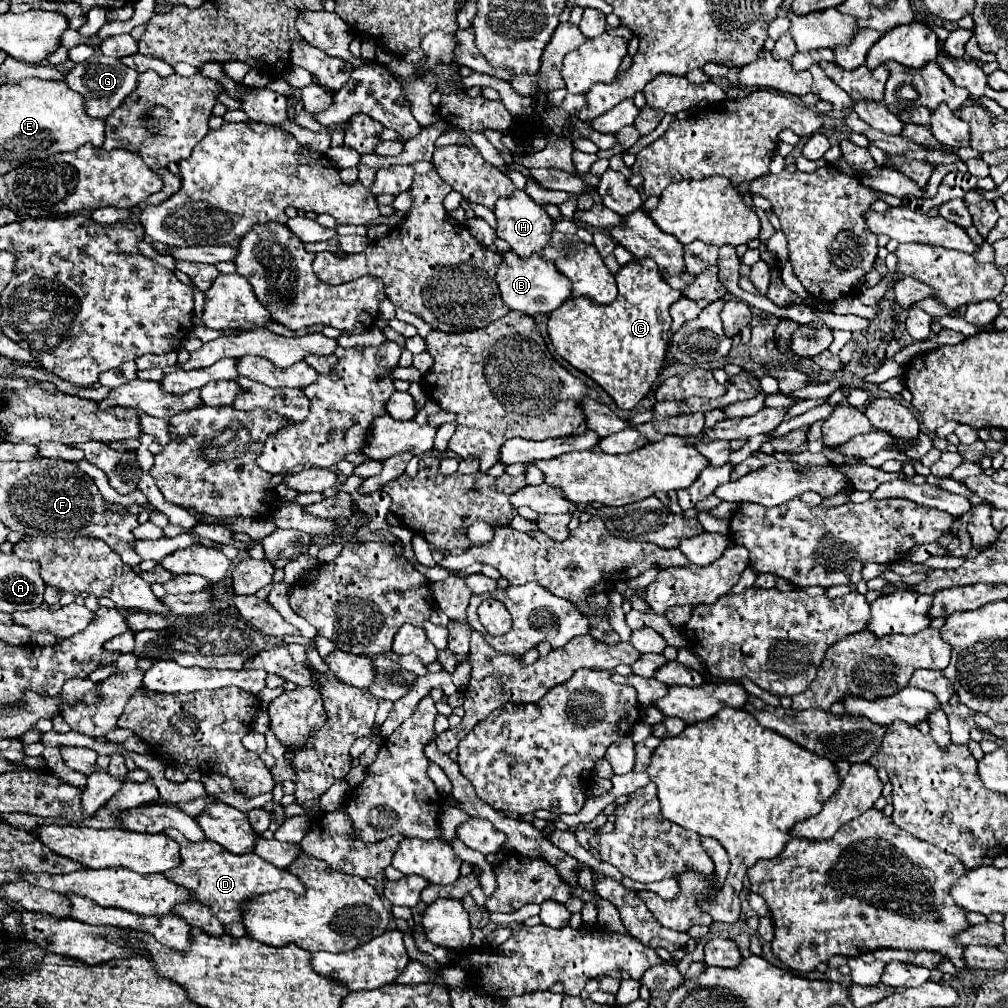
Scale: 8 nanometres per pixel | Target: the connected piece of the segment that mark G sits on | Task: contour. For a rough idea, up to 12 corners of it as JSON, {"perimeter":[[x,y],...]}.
{"perimeter":[[96,52],[68,86],[86,112],[106,118],[138,86],[138,72]]}

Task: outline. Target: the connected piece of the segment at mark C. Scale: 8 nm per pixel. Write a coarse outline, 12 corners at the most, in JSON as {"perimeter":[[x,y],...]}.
{"perimeter":[[654,260],[616,272],[606,306],[548,316],[556,352],[634,408],[658,378],[670,304]]}

